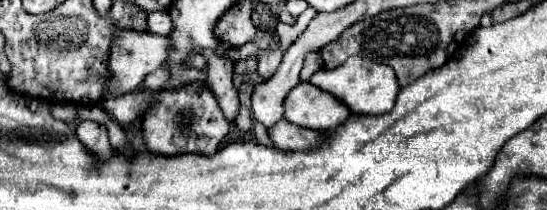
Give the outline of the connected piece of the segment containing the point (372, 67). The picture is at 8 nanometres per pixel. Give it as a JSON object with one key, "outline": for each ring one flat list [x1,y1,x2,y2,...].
{"outline":[[359,56,349,57,345,63,341,64,335,70,317,70,311,80,313,86,331,92,333,96,337,96,341,102,345,102,351,112,355,114,365,114,365,116,379,116,385,112,391,112,399,94,399,84,397,84,397,76,393,72,391,66,385,64,375,64,371,60,363,60]]}

